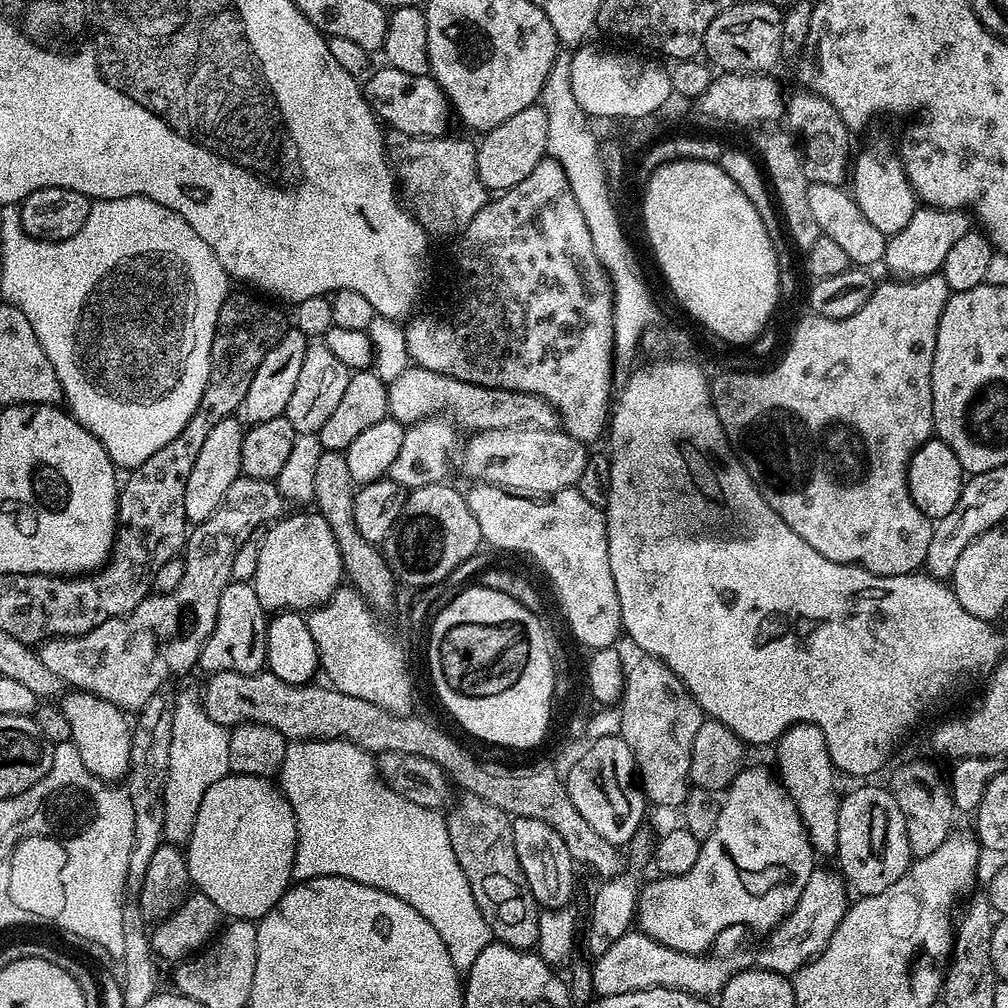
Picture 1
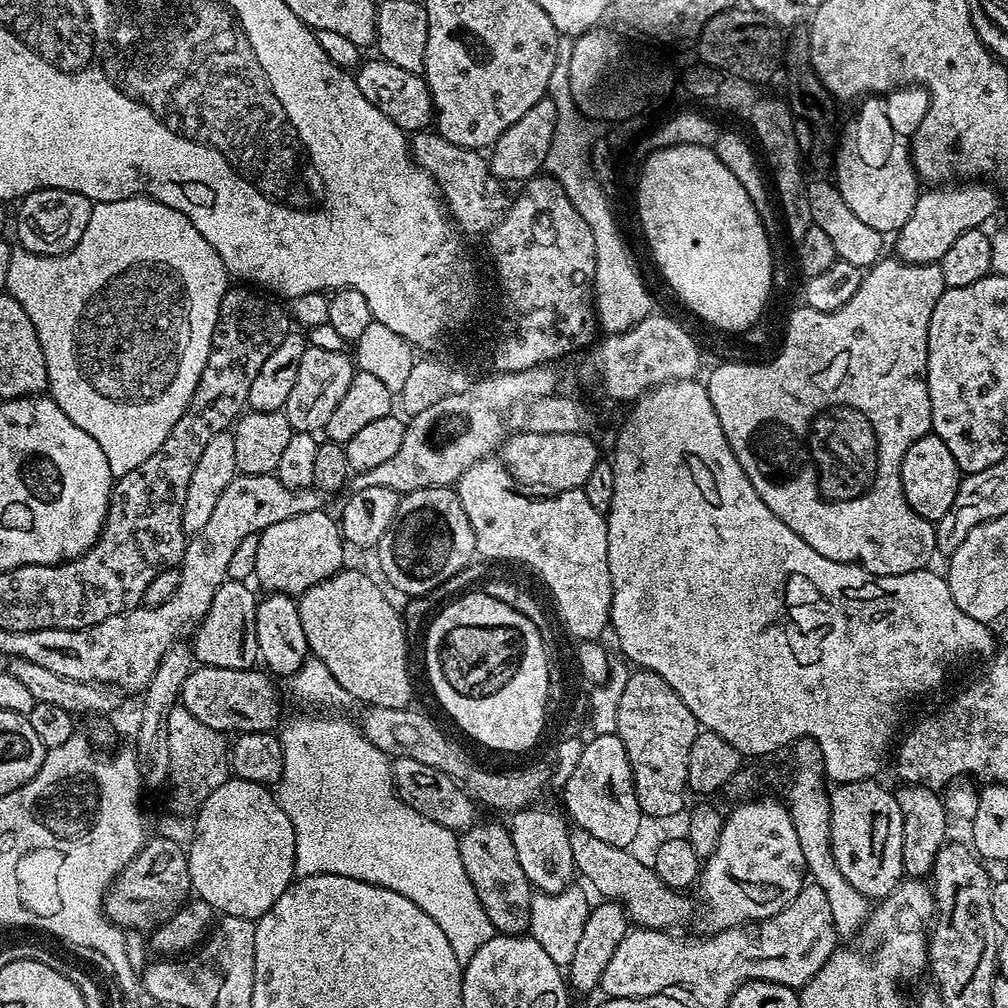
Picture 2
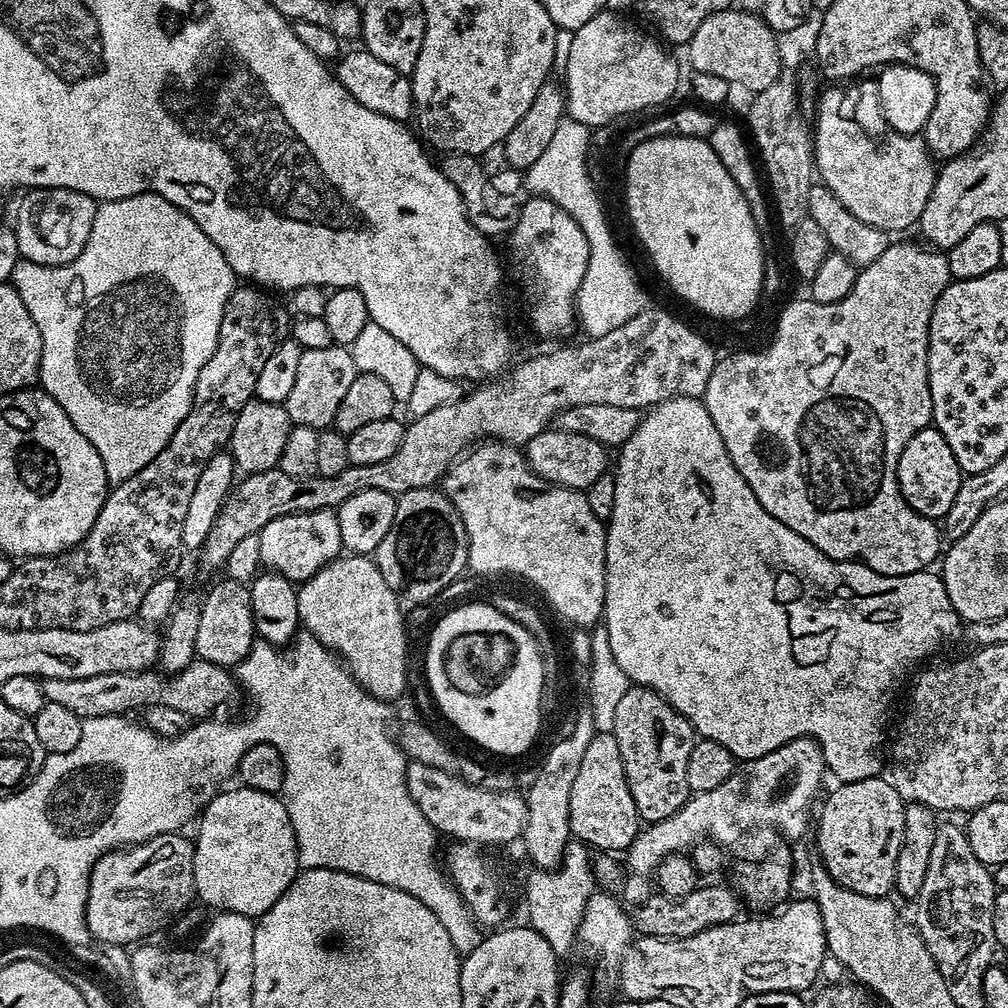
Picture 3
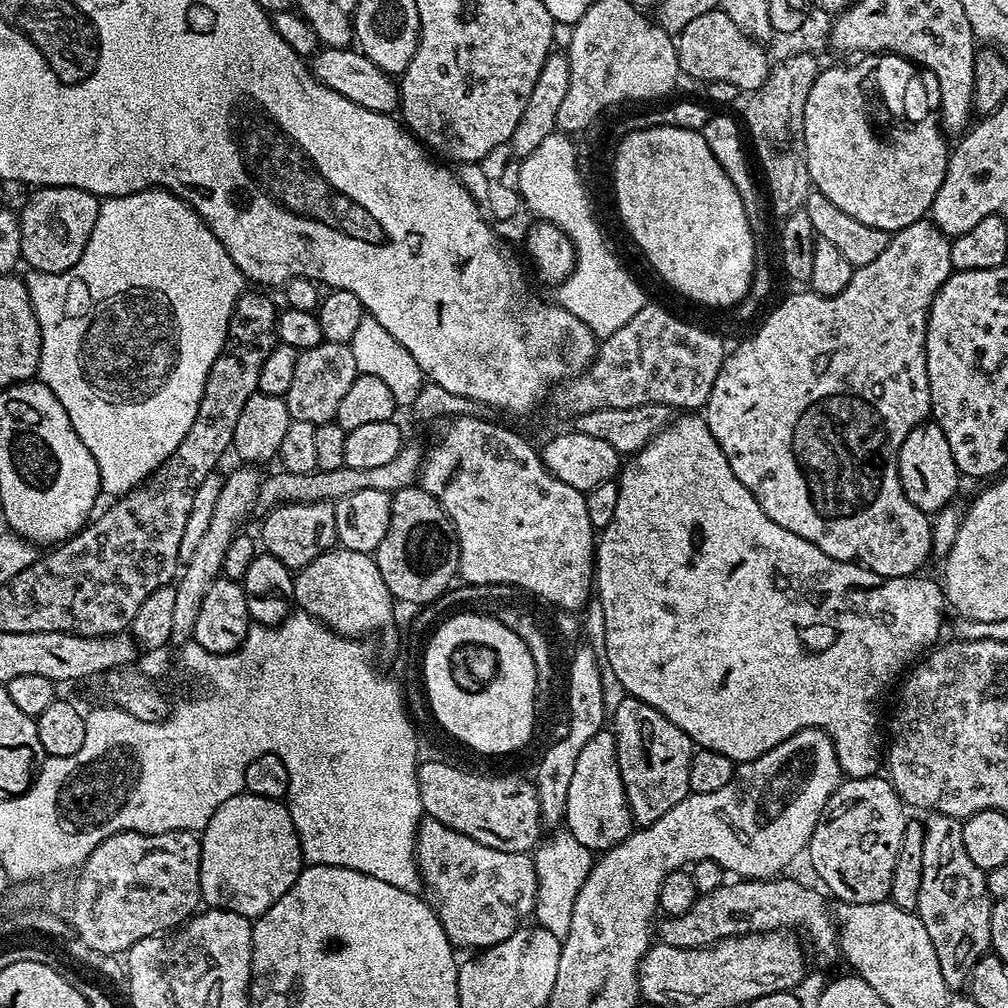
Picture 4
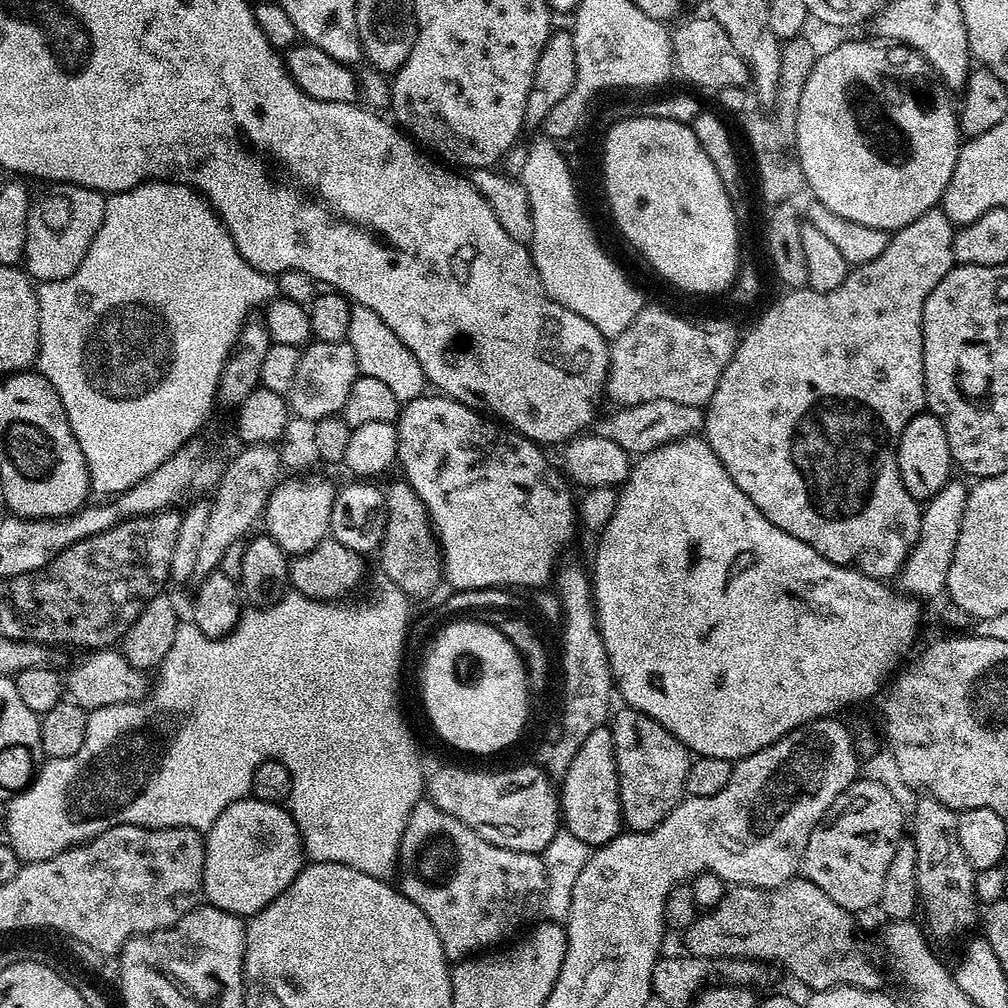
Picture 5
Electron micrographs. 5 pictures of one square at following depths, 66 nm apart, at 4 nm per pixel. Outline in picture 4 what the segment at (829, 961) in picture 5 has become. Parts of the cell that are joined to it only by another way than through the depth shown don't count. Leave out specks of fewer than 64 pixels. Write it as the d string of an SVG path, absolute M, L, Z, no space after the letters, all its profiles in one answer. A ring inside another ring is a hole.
M747 878L737 879L735 882L726 882L722 886L718 886L718 890L710 890L703 894L697 895L694 906L690 906L690 910L686 910L686 914L678 914L671 918L664 918L658 924L658 940L659 943L669 944L670 946L678 946L679 948L709 948L711 944L717 944L720 940L729 940L731 936L751 936L753 934L763 934L766 932L774 932L777 930L797 930L801 928L802 931L808 935L808 940L812 943L812 948L824 960L837 959L838 956L838 933L836 930L836 921L833 913L830 911L830 904L824 901L825 893L823 891L815 892L812 888L807 888L804 884L799 884L796 880L784 880L785 878L773 878L770 880L750 880Z

